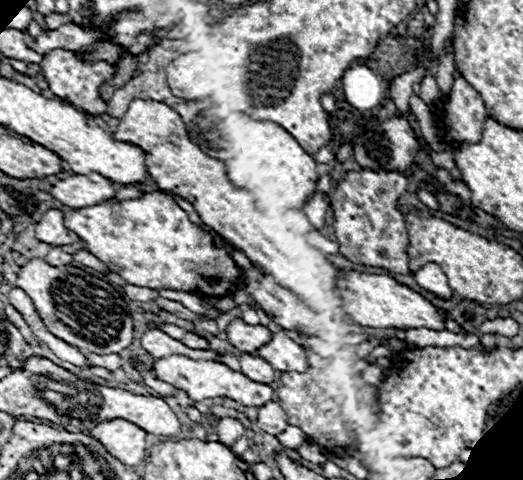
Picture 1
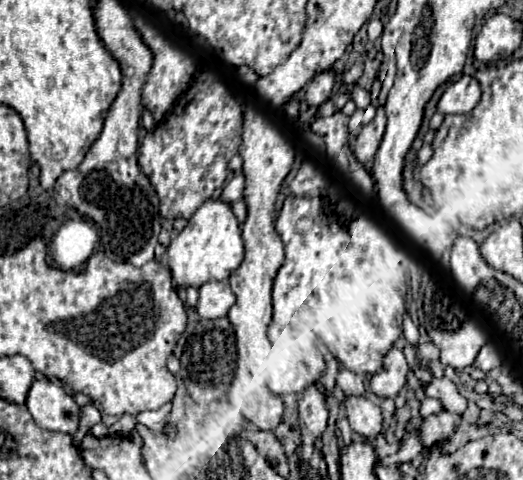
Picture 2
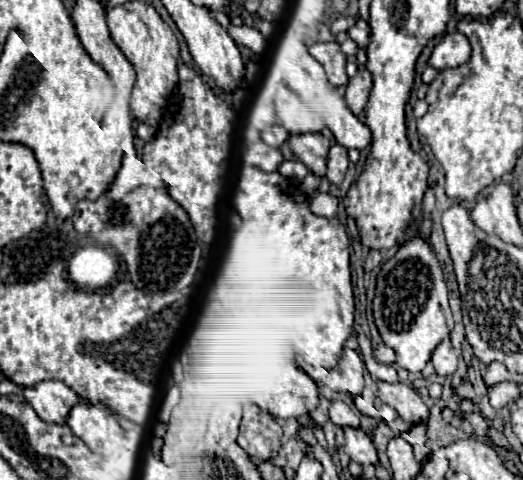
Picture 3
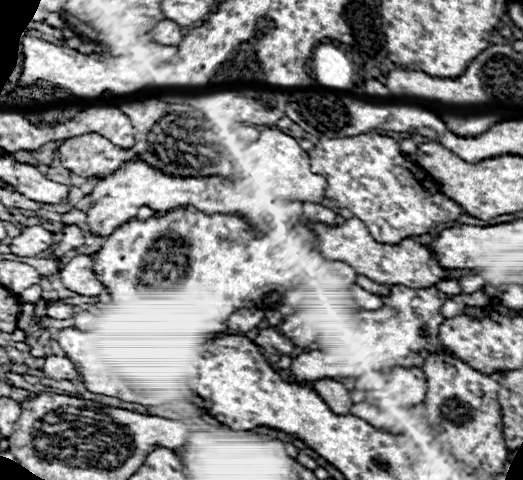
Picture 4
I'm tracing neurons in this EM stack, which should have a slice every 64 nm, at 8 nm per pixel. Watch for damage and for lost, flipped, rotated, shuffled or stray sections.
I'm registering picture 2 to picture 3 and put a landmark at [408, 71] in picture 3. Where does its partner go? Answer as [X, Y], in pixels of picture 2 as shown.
[421, 116]

